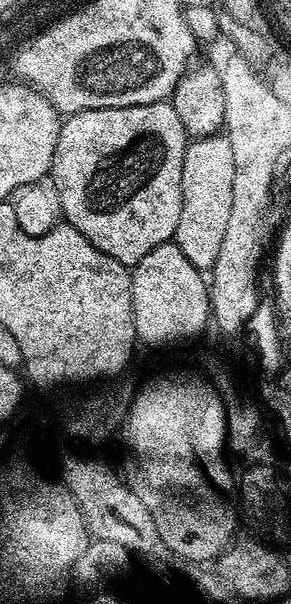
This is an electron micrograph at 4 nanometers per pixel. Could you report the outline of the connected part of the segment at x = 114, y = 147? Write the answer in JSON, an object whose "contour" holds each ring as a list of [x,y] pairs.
{"contour":[[[156,101],[152,105],[131,105],[125,109],[87,109],[81,113],[71,114],[60,126],[50,170],[50,178],[56,185],[60,197],[63,220],[73,225],[89,243],[113,257],[115,261],[135,267],[147,253],[154,251],[154,247],[167,245],[175,238],[178,219],[182,215],[182,163],[185,148],[186,134],[176,114],[176,108],[171,103]]]}

